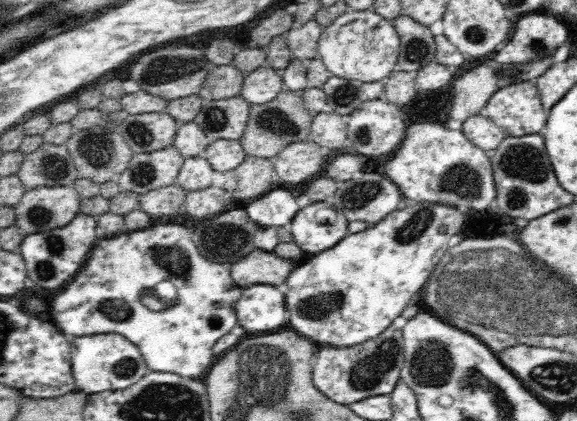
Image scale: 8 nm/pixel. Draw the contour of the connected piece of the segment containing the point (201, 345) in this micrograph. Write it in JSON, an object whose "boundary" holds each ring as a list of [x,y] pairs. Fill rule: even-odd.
{"boundary":[[[154,222],[150,228],[145,228],[139,231],[126,231],[116,234],[115,236],[110,236],[109,238],[101,238],[95,243],[95,247],[91,250],[89,257],[86,258],[86,262],[81,270],[75,274],[75,279],[69,283],[69,287],[65,287],[61,293],[57,293],[51,301],[51,315],[53,315],[53,321],[55,325],[59,323],[59,329],[63,331],[64,334],[70,336],[70,338],[77,336],[83,337],[88,335],[95,334],[121,334],[124,335],[129,341],[132,341],[139,349],[140,353],[143,354],[144,361],[148,365],[149,371],[159,371],[159,372],[169,372],[176,373],[184,378],[194,378],[202,377],[211,367],[213,363],[213,346],[219,338],[222,338],[223,335],[229,333],[235,325],[238,323],[237,314],[234,308],[234,305],[239,301],[240,296],[242,295],[243,287],[237,285],[233,281],[231,275],[231,265],[224,263],[213,263],[211,260],[208,260],[206,256],[202,256],[199,253],[198,247],[194,244],[194,239],[191,239],[192,230],[188,227],[183,227],[183,225],[161,225],[161,223]],[[163,281],[169,281],[173,287],[175,287],[175,293],[177,297],[173,301],[167,304],[167,307],[163,310],[156,311],[160,309],[161,303],[154,296],[149,296],[149,289],[153,289],[155,285],[163,283]]]}

